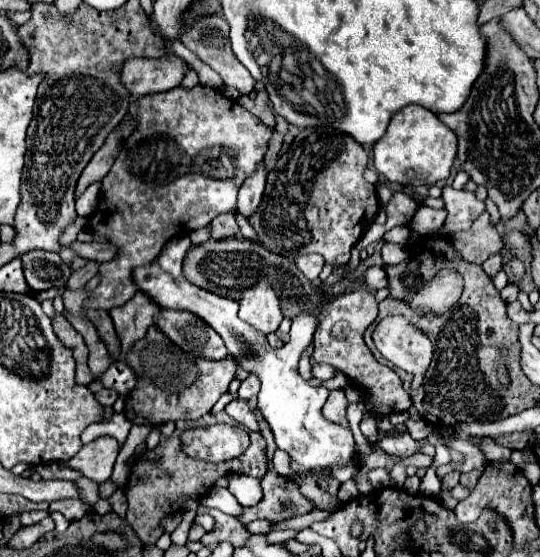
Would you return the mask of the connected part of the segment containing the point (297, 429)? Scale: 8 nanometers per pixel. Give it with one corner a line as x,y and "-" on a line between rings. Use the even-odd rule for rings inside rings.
188,235
172,237
158,255
158,259
154,259
144,267
136,267
132,279
138,291
146,293
152,301
156,301
156,305
164,309
178,309
178,311
186,309
196,313
216,333
220,333
220,337
228,347
228,353
236,359
236,363
248,373
256,373
260,377
262,387
258,393
258,411
272,427
278,449
286,451
296,467
314,469
314,467
332,467
334,463
340,461
346,463
350,455
356,453
352,431
324,419
322,407
326,403
326,387
310,387
298,373
300,355
314,339
318,323
316,315
308,311
300,313
292,323
290,341
282,349
270,349
266,335
256,331
252,325
244,323
238,317
238,301
212,295
210,291
204,291
202,287
196,287
194,283
188,283
188,279
184,279
182,261
188,247
192,247

